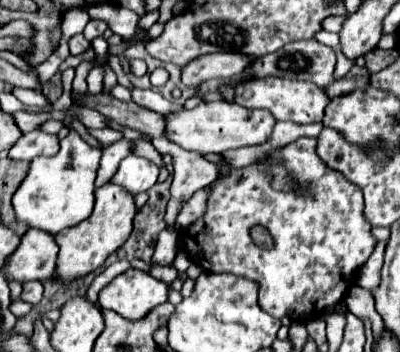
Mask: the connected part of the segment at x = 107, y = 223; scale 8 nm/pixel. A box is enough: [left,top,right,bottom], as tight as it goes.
[55,184,137,280]

